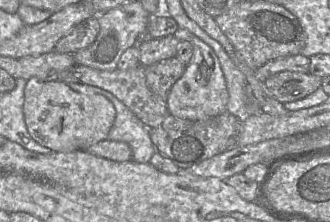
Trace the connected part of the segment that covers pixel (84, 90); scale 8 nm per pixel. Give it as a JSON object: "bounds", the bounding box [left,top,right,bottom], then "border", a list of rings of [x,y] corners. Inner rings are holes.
{"bounds":[68,83,155,163],"border":[[[69,83],[68,86],[82,94],[100,94],[105,96],[115,108],[115,120],[107,139],[127,143],[132,150],[133,161],[148,163],[155,153],[150,138],[150,129],[129,108],[112,93],[102,88],[83,83]]]}

